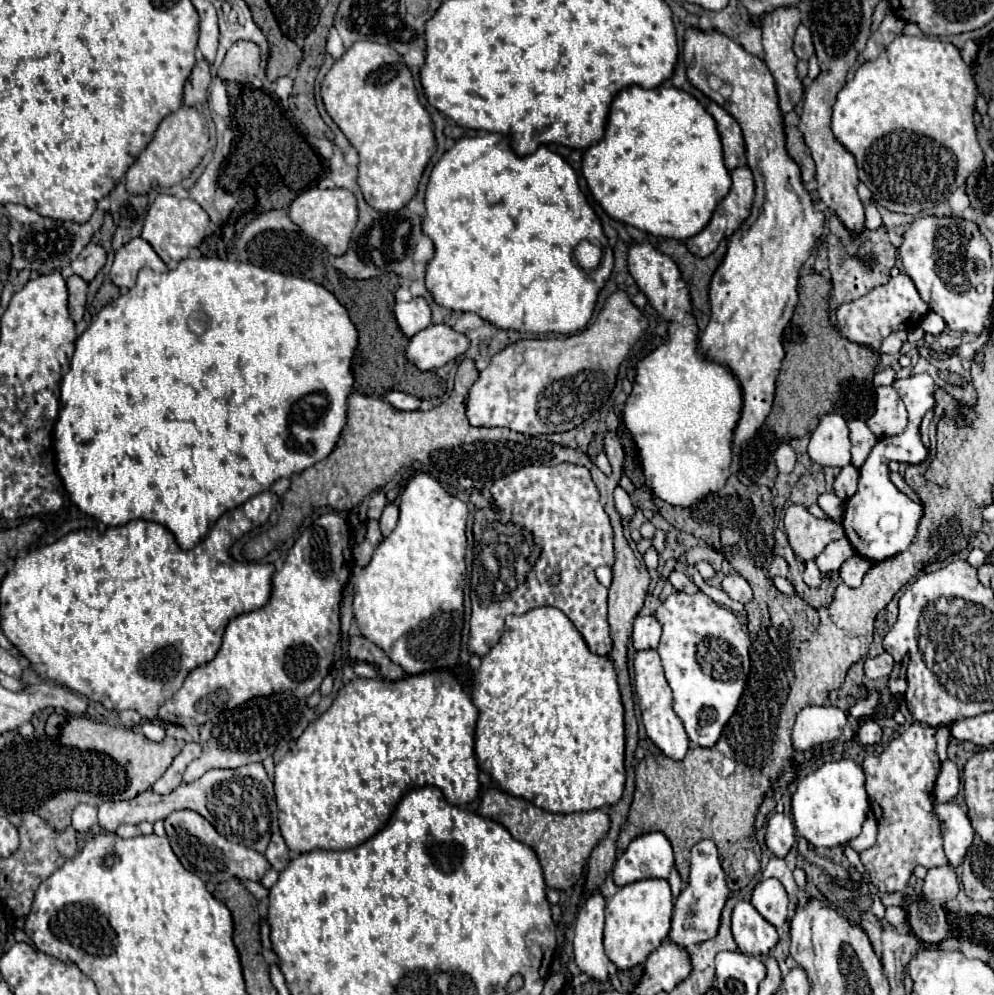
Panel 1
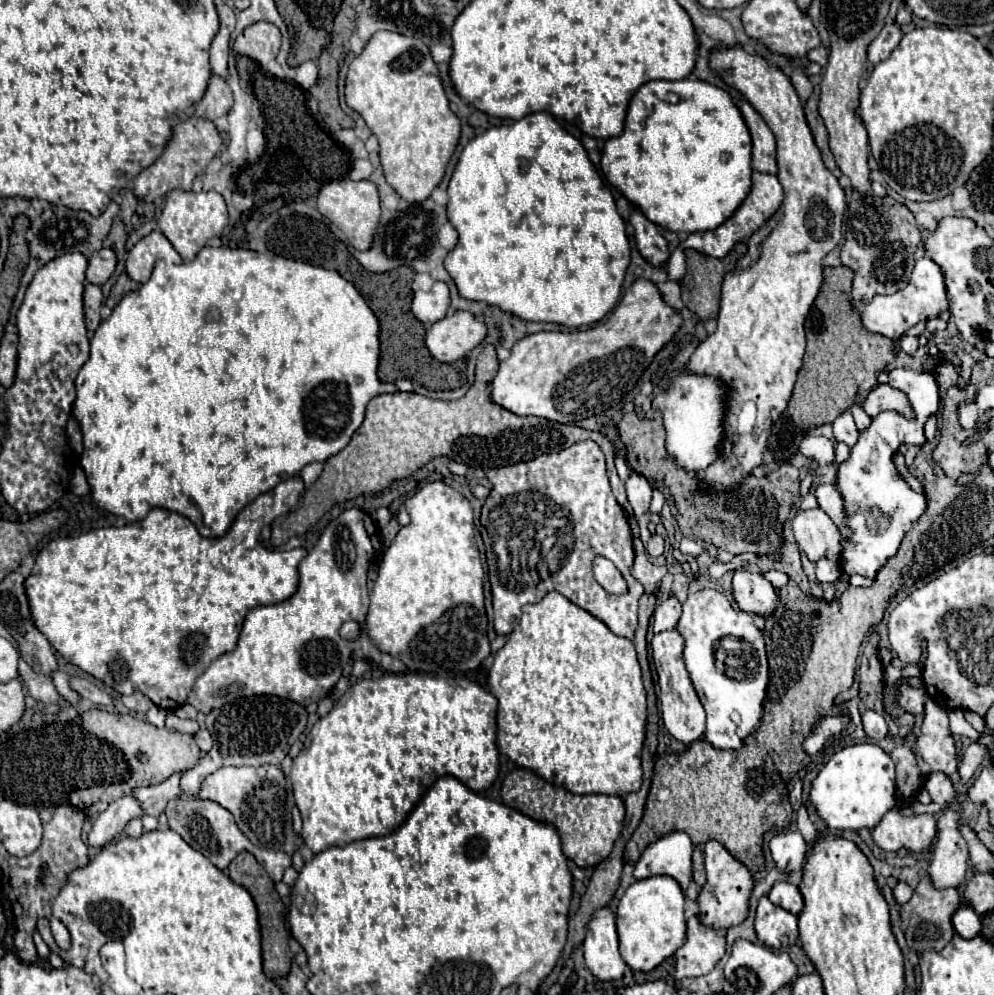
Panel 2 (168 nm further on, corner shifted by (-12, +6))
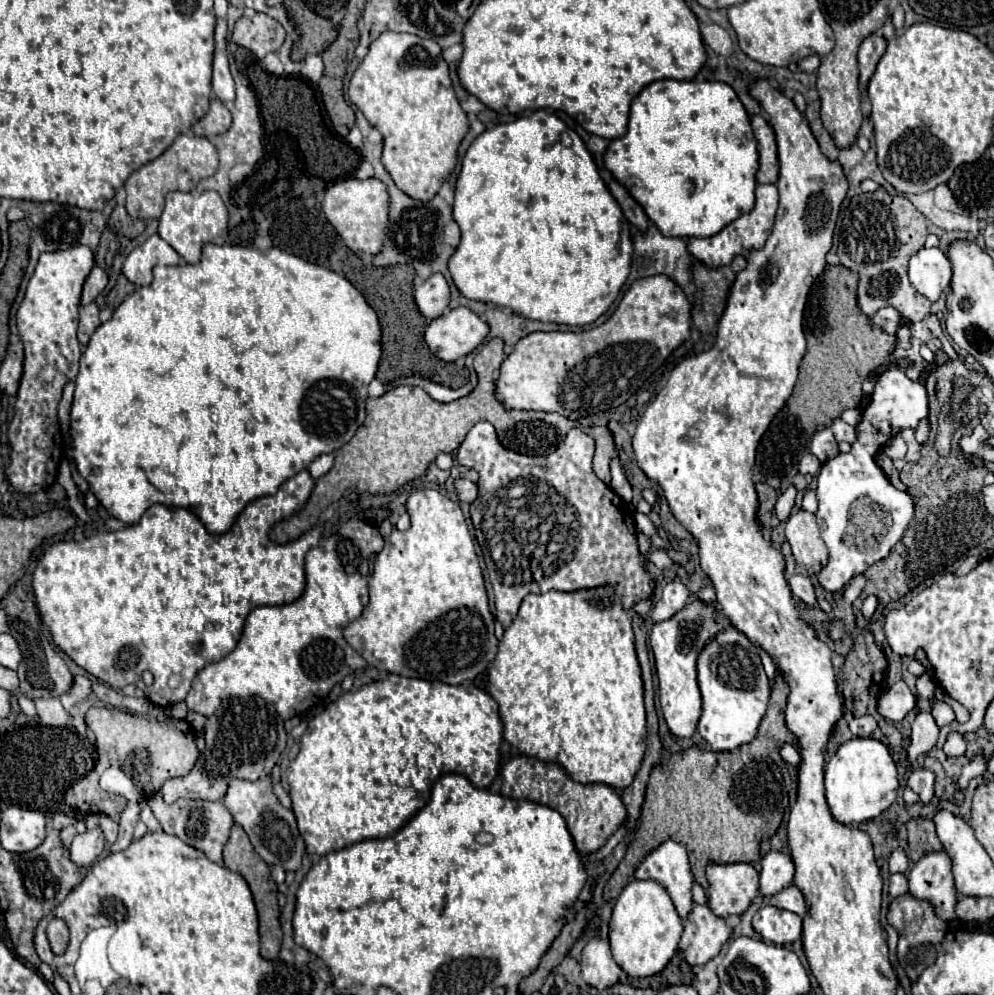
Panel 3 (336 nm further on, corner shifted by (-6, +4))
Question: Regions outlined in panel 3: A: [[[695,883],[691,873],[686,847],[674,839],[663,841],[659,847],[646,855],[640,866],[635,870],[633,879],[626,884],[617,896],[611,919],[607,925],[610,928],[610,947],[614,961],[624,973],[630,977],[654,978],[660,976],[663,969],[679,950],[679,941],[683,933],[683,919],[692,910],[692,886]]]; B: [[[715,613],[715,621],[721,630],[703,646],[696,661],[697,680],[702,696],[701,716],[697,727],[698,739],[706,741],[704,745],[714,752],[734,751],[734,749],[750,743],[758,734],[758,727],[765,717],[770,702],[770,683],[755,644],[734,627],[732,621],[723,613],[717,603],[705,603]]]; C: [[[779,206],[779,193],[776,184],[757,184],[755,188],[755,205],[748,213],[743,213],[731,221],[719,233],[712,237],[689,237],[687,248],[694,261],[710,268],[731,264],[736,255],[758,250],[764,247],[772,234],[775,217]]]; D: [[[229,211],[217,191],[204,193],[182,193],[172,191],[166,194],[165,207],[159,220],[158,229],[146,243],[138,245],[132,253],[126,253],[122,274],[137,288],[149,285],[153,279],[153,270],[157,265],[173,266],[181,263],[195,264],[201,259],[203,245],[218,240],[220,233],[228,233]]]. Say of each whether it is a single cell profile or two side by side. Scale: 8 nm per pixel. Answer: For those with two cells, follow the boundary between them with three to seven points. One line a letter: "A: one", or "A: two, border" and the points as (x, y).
A: two, border (633, 879), (655, 880), (668, 893), (677, 915), (682, 920)
B: one
C: one
D: two, border (154, 232), (175, 251), (182, 262)

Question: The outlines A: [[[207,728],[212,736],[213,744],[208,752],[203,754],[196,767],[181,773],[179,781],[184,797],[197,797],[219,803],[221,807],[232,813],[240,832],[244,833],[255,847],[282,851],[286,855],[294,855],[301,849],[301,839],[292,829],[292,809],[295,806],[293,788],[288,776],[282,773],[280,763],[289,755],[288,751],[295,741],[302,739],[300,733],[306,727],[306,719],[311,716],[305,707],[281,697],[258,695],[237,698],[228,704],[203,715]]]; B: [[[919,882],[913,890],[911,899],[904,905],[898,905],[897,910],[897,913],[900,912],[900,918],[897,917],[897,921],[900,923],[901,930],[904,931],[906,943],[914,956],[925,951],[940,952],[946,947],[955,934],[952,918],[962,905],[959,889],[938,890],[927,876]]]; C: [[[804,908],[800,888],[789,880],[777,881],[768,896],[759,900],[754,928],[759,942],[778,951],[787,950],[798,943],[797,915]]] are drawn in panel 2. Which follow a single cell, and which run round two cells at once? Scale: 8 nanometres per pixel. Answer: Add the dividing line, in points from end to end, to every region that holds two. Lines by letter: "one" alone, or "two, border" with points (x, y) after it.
A: two, border (279, 766), (273, 764), (222, 766), (212, 772), (202, 782), (197, 796)
B: one
C: two, border (768, 896), (774, 904), (796, 915)

